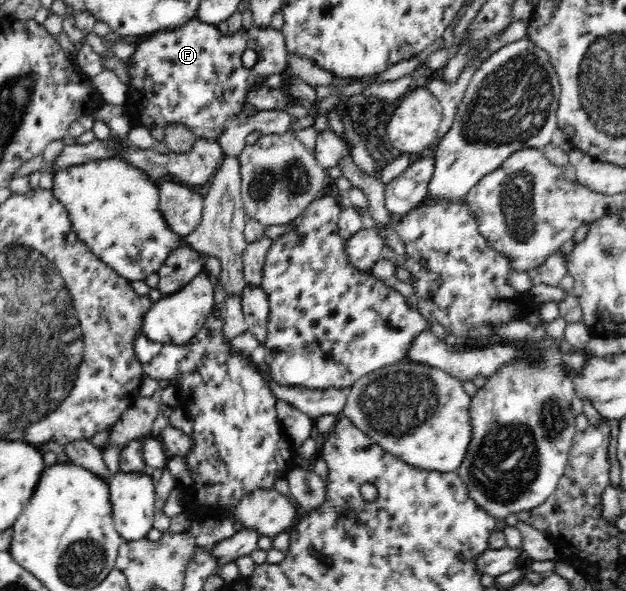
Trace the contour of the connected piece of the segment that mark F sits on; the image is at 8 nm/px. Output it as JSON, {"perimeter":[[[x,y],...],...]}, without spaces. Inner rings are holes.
{"perimeter":[[[195,17],[171,31],[150,33],[137,43],[137,52],[127,63],[130,91],[125,107],[133,125],[143,124],[149,128],[153,124],[163,127],[171,122],[180,122],[196,136],[217,139],[219,132],[223,132],[227,118],[231,114],[239,114],[241,106],[247,104],[245,101],[247,90],[251,86],[261,86],[265,82],[263,78],[269,74],[287,75],[288,63],[289,53],[280,30],[273,27],[259,29],[253,26],[247,32],[241,30],[234,35],[223,35],[216,25],[201,22]],[[249,49],[257,53],[256,63],[251,68],[245,67],[241,61],[243,53]]]}

